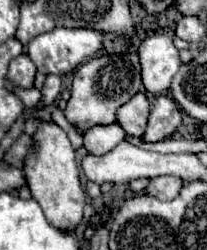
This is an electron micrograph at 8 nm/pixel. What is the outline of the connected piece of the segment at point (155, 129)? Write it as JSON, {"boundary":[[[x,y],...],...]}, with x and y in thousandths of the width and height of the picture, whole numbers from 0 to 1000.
{"boundary":[[[778,376],[729,440],[710,520],[691,536],[691,568],[778,568],[807,560],[845,512],[874,496],[874,440],[826,400],[816,376]]]}

